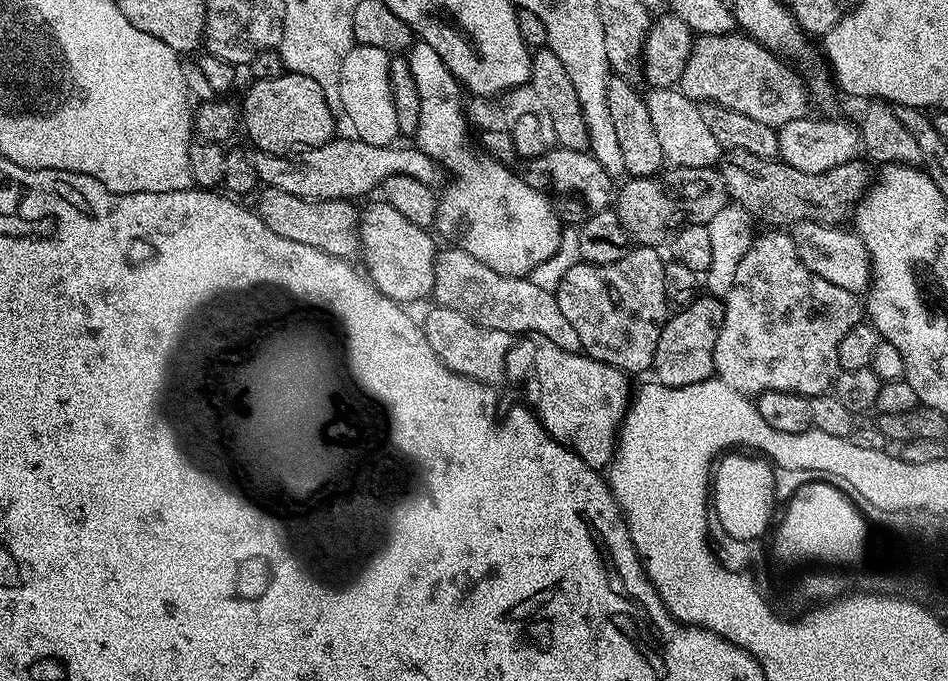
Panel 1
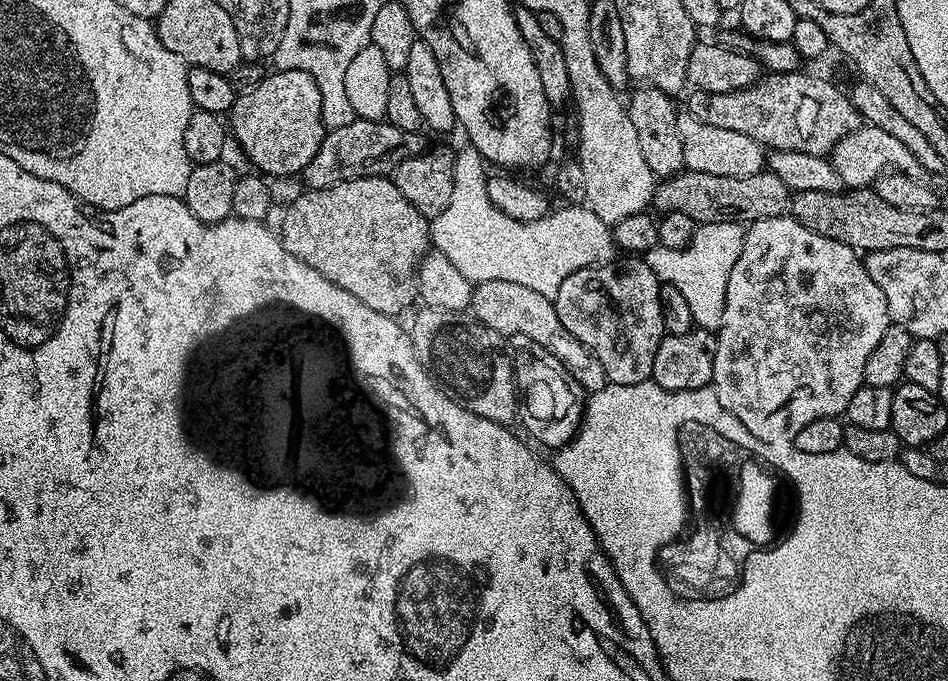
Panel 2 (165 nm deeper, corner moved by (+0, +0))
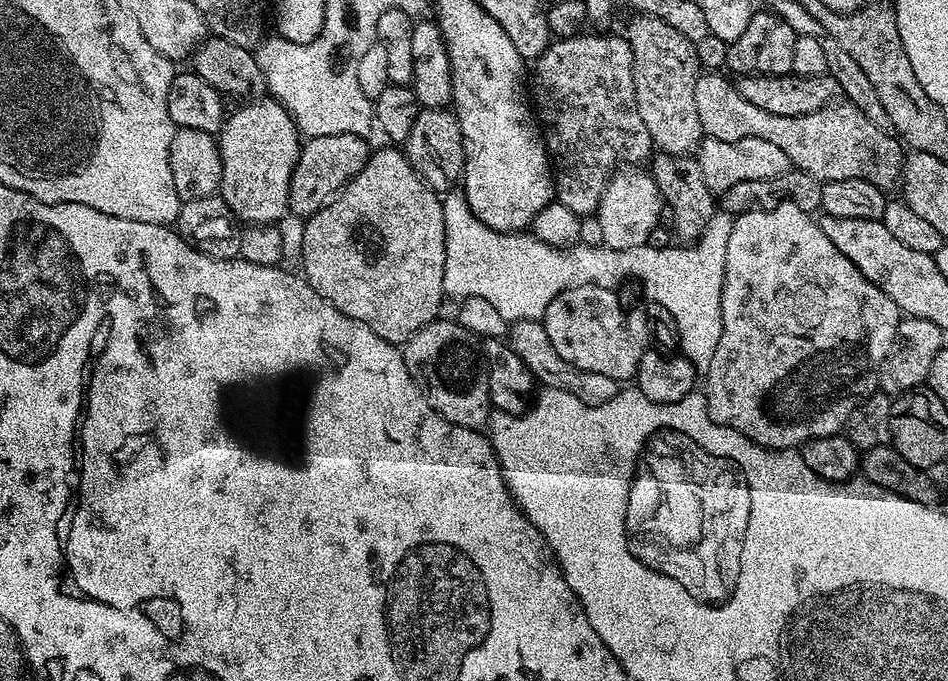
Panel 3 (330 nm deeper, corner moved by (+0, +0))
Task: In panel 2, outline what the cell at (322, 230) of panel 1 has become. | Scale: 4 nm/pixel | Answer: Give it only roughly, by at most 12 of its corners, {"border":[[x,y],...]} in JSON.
{"border":[[387,175],[304,190],[287,252],[393,318],[430,220]]}

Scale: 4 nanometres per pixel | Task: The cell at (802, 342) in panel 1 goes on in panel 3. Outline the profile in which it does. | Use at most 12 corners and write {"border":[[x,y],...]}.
{"border":[[793,204],[726,242],[708,413],[843,433],[899,306]]}

